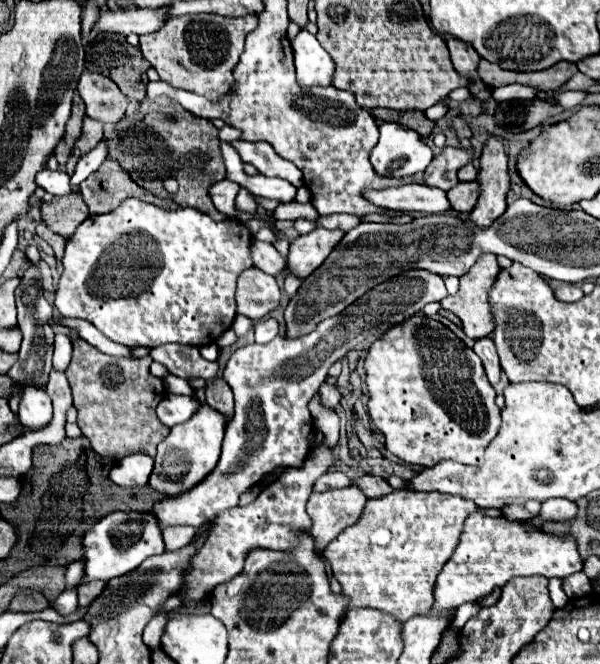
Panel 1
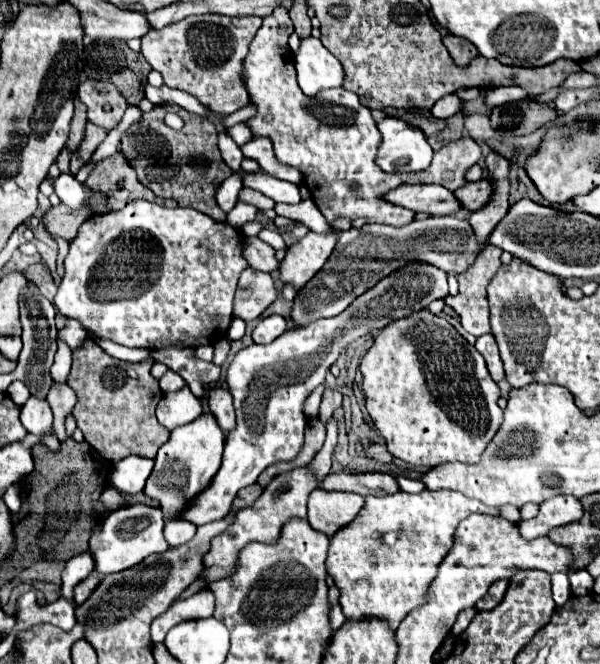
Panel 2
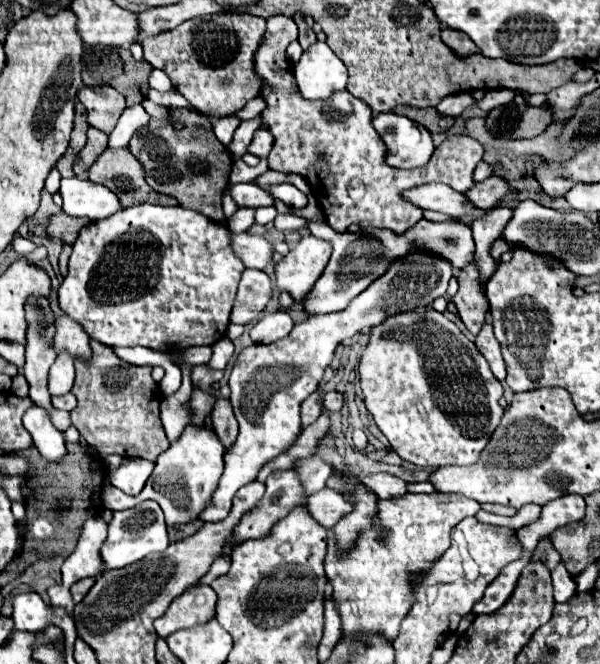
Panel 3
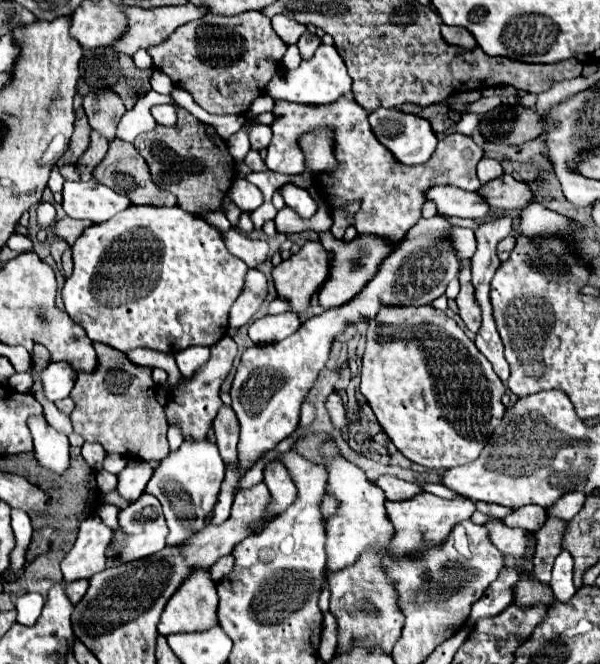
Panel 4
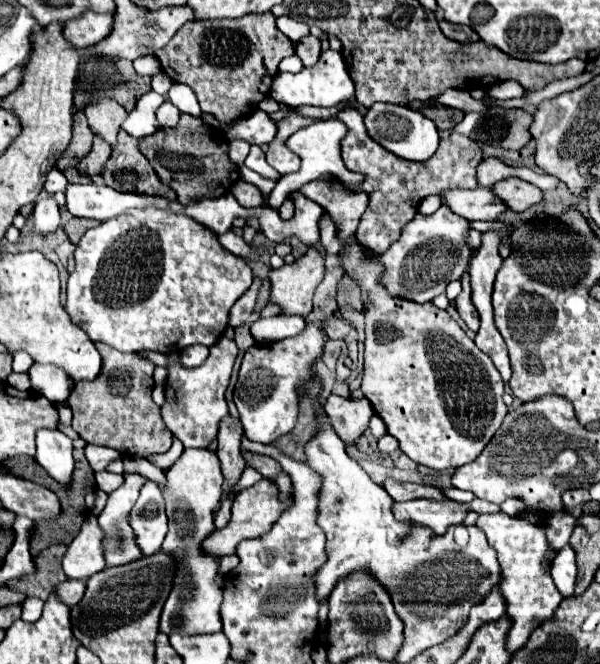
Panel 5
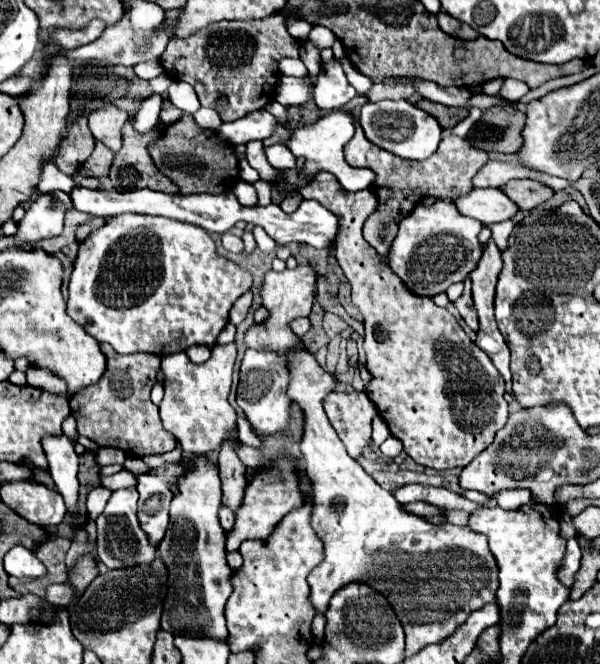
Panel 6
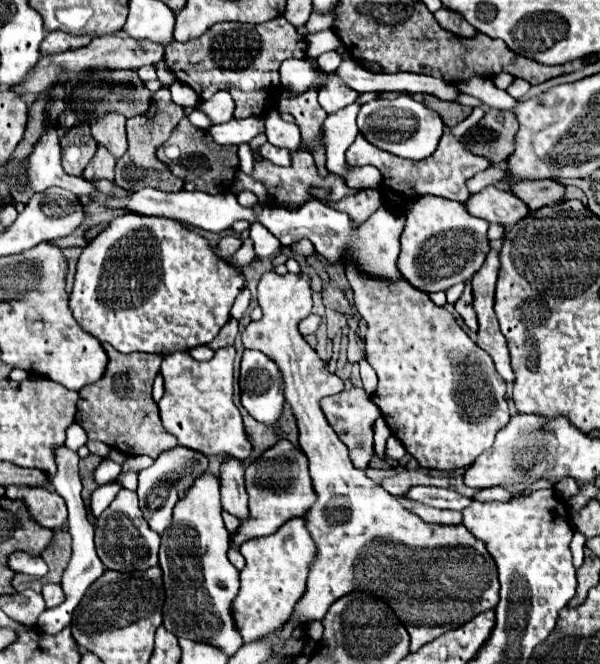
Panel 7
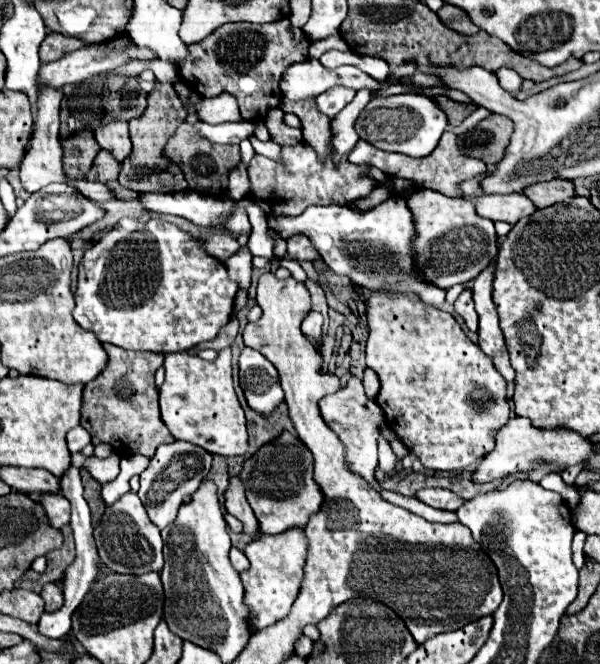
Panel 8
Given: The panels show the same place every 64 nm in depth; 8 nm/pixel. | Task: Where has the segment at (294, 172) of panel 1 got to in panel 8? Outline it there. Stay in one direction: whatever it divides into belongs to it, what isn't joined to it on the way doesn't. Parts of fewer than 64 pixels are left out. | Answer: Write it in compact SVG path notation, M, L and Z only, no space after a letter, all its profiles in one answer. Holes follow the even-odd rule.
M198 122L196 130L206 134L206 138L216 144L240 144L242 140L254 134L254 126L256 126L254 122L230 122L230 124L216 124L216 126Z

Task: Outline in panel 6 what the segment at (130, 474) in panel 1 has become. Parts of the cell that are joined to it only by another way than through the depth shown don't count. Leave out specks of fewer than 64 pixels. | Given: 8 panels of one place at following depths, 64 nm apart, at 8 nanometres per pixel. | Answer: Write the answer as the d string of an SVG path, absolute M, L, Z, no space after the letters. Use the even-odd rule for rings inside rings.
M124 488L112 492L104 512L96 518L98 524L98 558L106 568L130 568L142 562L152 562L156 556L156 546L148 542L148 536L140 530L136 518L136 502L138 492L136 488Z

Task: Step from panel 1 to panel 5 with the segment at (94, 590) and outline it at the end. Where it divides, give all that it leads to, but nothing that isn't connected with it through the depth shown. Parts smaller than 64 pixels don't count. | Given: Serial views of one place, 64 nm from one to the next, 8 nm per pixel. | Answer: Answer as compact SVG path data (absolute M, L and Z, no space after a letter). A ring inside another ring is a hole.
M64 580L62 584L56 586L58 596L60 596L68 606L74 606L74 604L84 596L84 590L86 590L86 584L84 584L82 580Z

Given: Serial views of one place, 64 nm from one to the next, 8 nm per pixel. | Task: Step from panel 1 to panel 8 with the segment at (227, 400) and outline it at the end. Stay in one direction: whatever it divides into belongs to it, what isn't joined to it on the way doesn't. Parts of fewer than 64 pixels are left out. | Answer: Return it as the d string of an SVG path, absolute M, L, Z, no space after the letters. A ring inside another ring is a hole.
M232 476L228 480L228 488L224 492L224 506L226 506L228 514L236 516L244 524L244 534L248 534L250 538L260 536L258 522L254 518L254 512L252 512L248 500L246 500L246 492L244 492L244 486L238 476Z

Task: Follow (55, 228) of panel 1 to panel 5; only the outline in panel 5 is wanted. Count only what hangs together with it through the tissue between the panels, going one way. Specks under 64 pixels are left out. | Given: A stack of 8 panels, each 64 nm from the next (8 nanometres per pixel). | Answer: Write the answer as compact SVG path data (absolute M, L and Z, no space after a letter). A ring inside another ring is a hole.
M74 218L74 220L70 220L70 222L64 224L64 232L66 232L66 236L70 238L70 242L76 244L76 242L82 238L82 234L84 234L88 228L94 228L96 224L100 224L100 222L96 222L96 220L86 220L86 218Z

